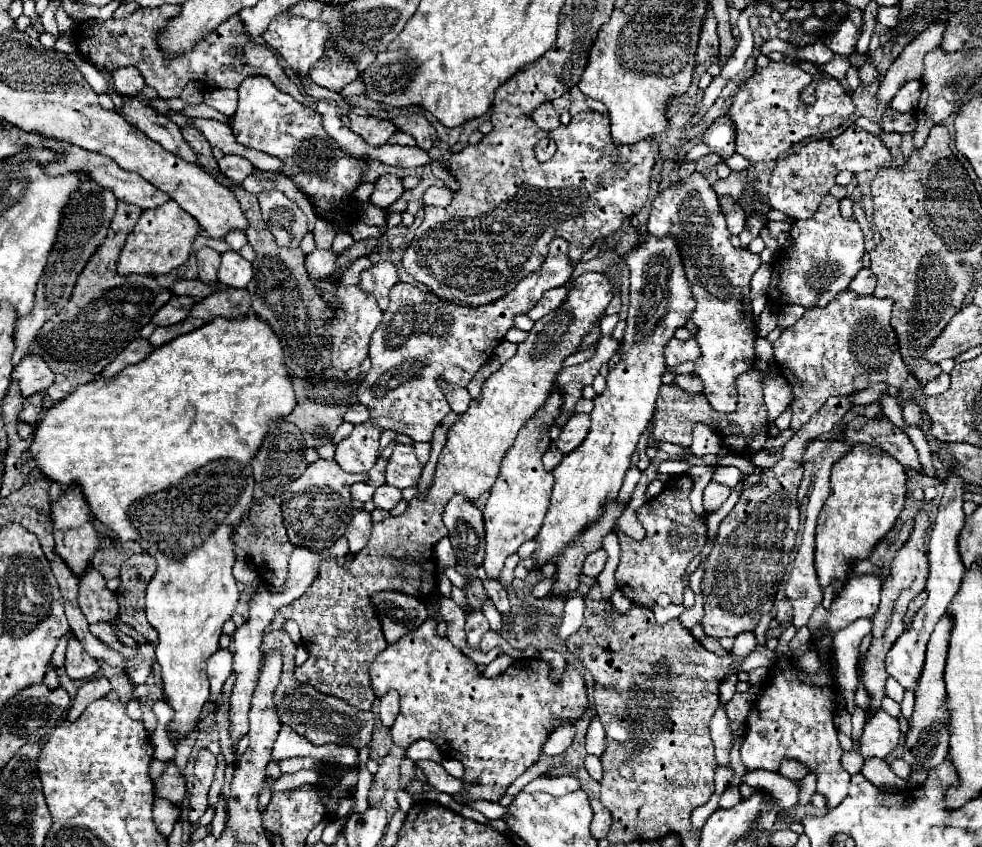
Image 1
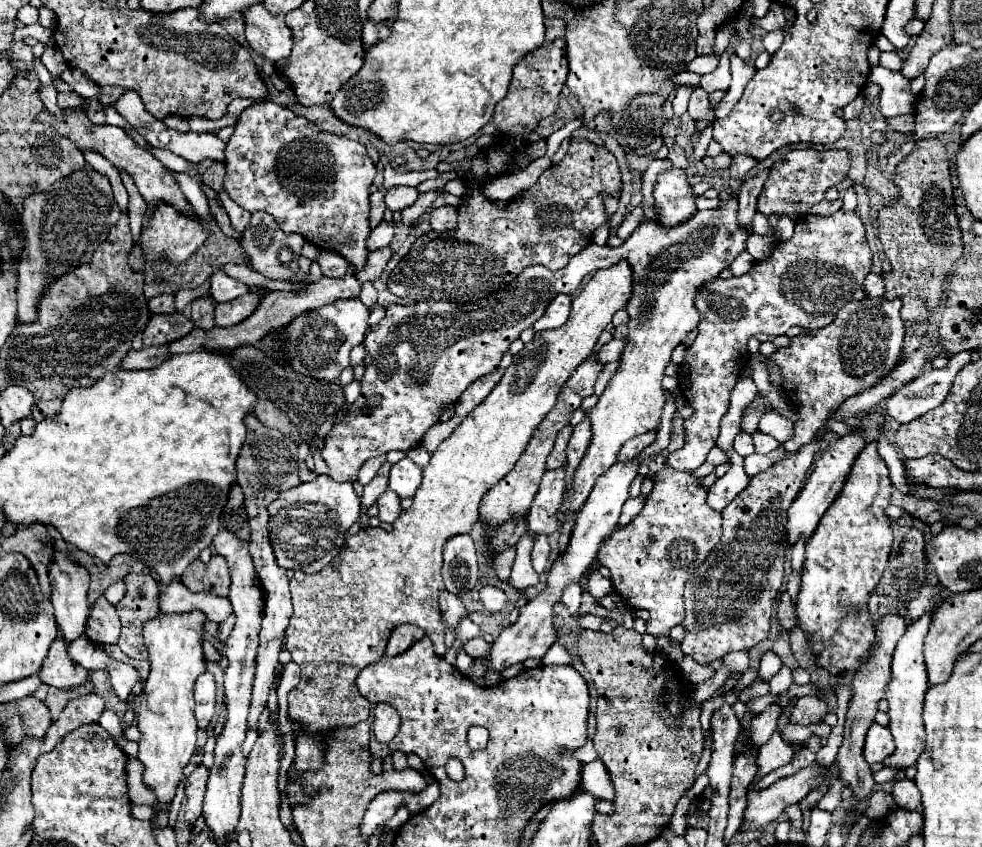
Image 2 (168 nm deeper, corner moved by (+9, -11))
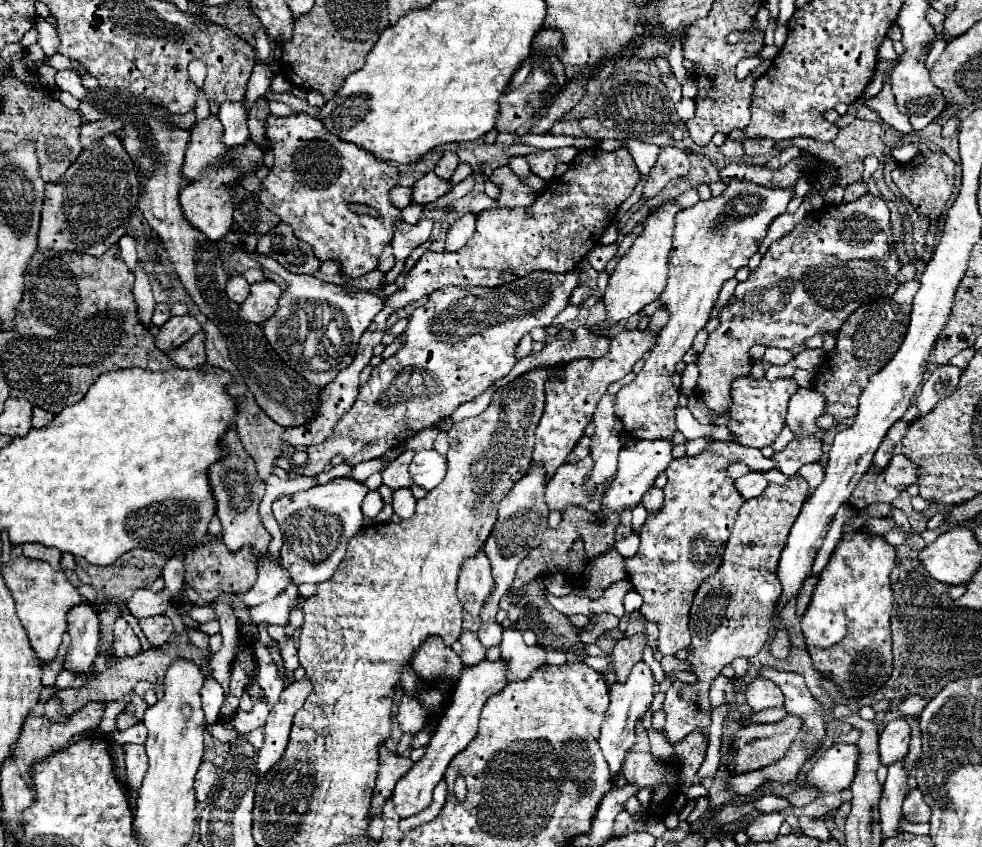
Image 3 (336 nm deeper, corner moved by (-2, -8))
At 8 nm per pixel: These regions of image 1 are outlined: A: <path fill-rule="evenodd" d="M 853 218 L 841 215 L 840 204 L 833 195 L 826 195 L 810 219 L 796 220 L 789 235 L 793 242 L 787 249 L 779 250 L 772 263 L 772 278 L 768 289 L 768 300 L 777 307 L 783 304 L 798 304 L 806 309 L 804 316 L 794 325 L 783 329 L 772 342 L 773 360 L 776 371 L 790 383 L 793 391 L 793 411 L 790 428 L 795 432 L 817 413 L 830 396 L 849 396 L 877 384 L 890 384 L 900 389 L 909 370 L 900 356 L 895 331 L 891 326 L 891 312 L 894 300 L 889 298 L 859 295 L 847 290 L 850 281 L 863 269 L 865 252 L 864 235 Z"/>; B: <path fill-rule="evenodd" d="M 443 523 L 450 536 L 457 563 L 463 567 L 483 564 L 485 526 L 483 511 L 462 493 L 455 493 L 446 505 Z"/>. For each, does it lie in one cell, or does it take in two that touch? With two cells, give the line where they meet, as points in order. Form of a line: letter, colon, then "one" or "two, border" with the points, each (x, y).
A: two, border (846, 290), (842, 290), (824, 305), (811, 306), (806, 310)
B: one

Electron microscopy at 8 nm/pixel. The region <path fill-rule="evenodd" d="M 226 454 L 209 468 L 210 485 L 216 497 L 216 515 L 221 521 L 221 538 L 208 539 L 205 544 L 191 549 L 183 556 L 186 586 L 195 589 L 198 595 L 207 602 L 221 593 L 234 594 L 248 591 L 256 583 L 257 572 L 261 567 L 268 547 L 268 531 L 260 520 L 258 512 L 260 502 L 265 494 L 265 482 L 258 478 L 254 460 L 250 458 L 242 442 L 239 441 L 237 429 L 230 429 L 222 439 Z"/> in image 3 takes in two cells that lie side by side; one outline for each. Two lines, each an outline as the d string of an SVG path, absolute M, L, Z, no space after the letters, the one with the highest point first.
M235 427L226 433L222 441L226 454L209 468L210 485L216 497L216 515L222 525L221 540L230 552L249 546L259 569L268 547L268 531L258 512L265 494L265 482L258 478L254 460L239 441Z
M221 538L208 539L205 544L191 549L183 556L186 586L195 589L207 602L221 593L234 594L248 591L257 580L257 563L251 548L244 546L238 551L230 552Z

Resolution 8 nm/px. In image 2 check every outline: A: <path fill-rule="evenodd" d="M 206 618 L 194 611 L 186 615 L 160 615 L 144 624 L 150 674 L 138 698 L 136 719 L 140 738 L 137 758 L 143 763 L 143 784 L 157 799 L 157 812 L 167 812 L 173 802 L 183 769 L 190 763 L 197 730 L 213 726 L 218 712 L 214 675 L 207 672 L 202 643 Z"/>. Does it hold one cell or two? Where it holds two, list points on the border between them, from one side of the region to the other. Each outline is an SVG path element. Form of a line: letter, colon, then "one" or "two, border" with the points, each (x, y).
A: two, border (206, 671), (194, 681), (193, 687), (193, 716), (198, 728)

